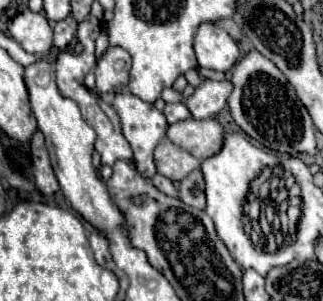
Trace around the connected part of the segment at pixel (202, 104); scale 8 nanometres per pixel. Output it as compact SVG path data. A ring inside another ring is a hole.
M229 79L205 81L201 87L195 89L189 99L185 99L185 105L189 107L195 119L209 119L215 117L227 105L231 91L233 83Z

